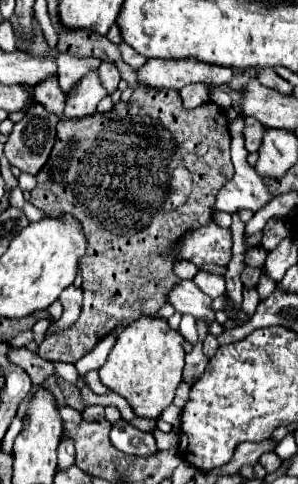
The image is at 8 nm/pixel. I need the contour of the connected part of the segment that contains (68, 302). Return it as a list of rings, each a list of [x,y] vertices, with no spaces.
[[[69,285],[69,287],[61,293],[59,301],[61,301],[61,305],[63,305],[63,315],[61,315],[59,321],[55,321],[55,325],[47,331],[47,335],[51,335],[51,333],[55,333],[55,331],[59,331],[59,329],[65,329],[65,327],[69,327],[69,325],[75,323],[75,319],[77,319],[79,313],[81,313],[81,289]]]

